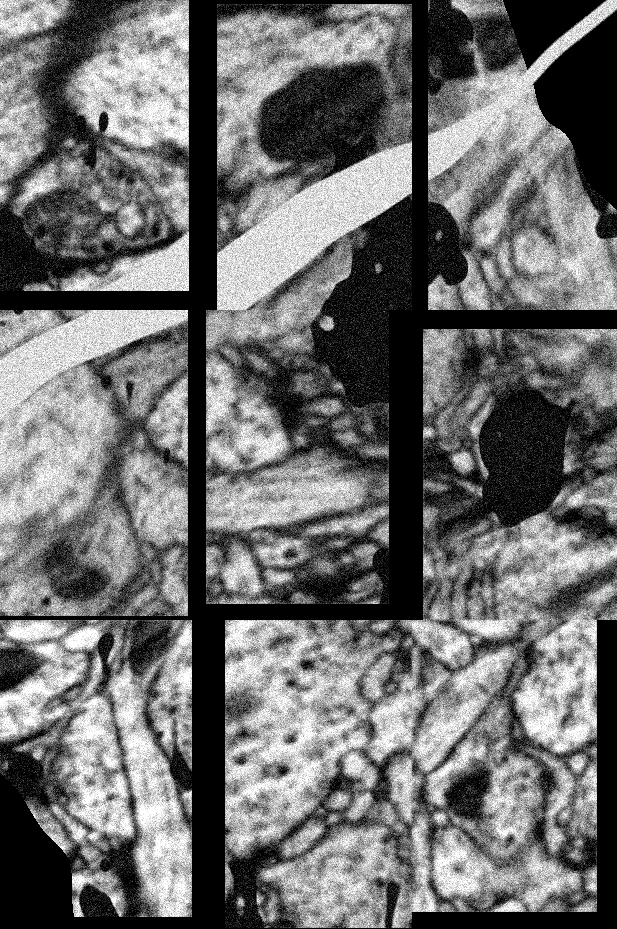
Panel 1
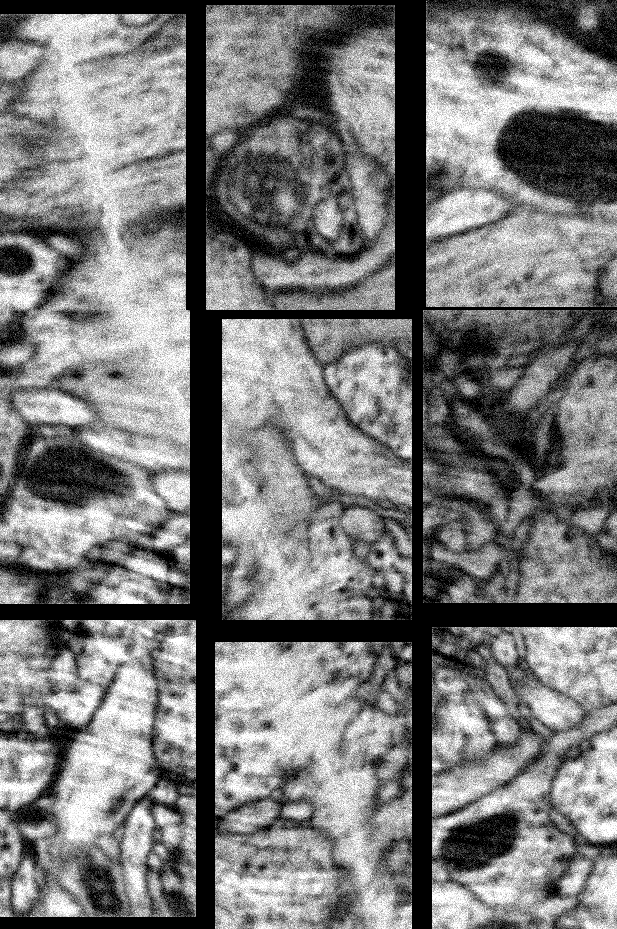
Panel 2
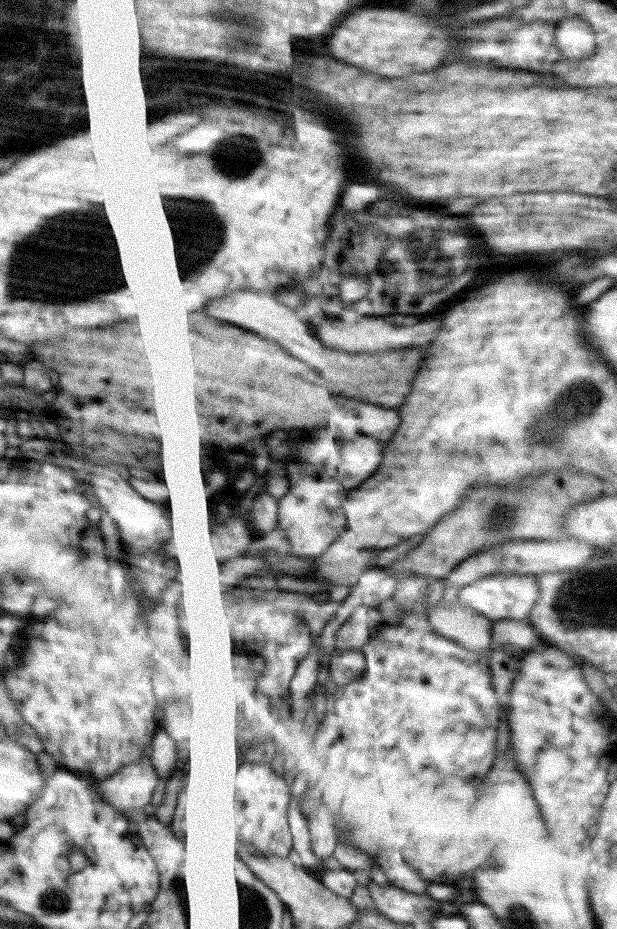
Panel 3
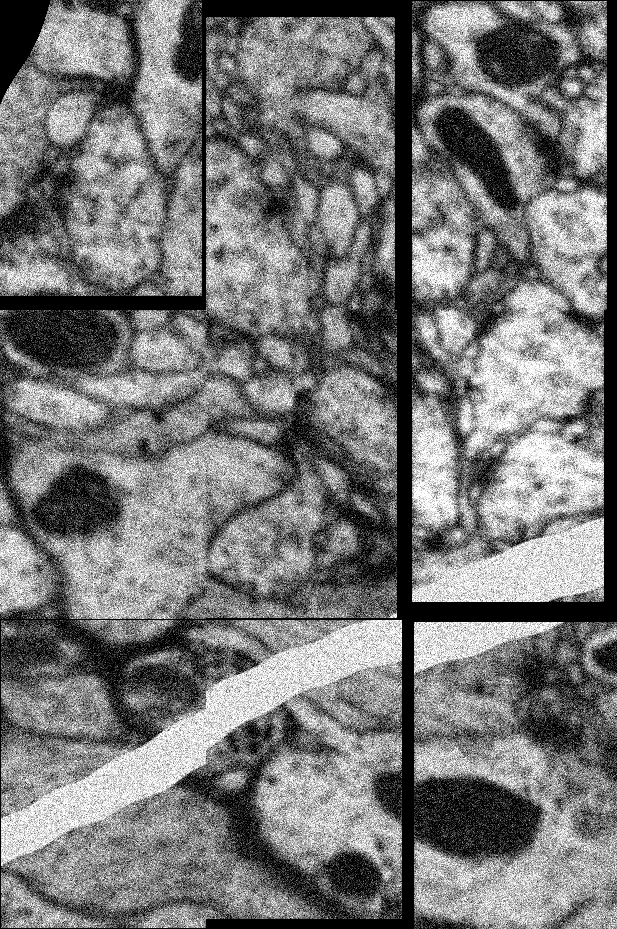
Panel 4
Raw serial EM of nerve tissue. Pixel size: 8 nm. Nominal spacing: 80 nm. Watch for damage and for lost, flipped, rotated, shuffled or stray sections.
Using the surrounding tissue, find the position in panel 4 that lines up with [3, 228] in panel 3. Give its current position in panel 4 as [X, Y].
[530, 876]

